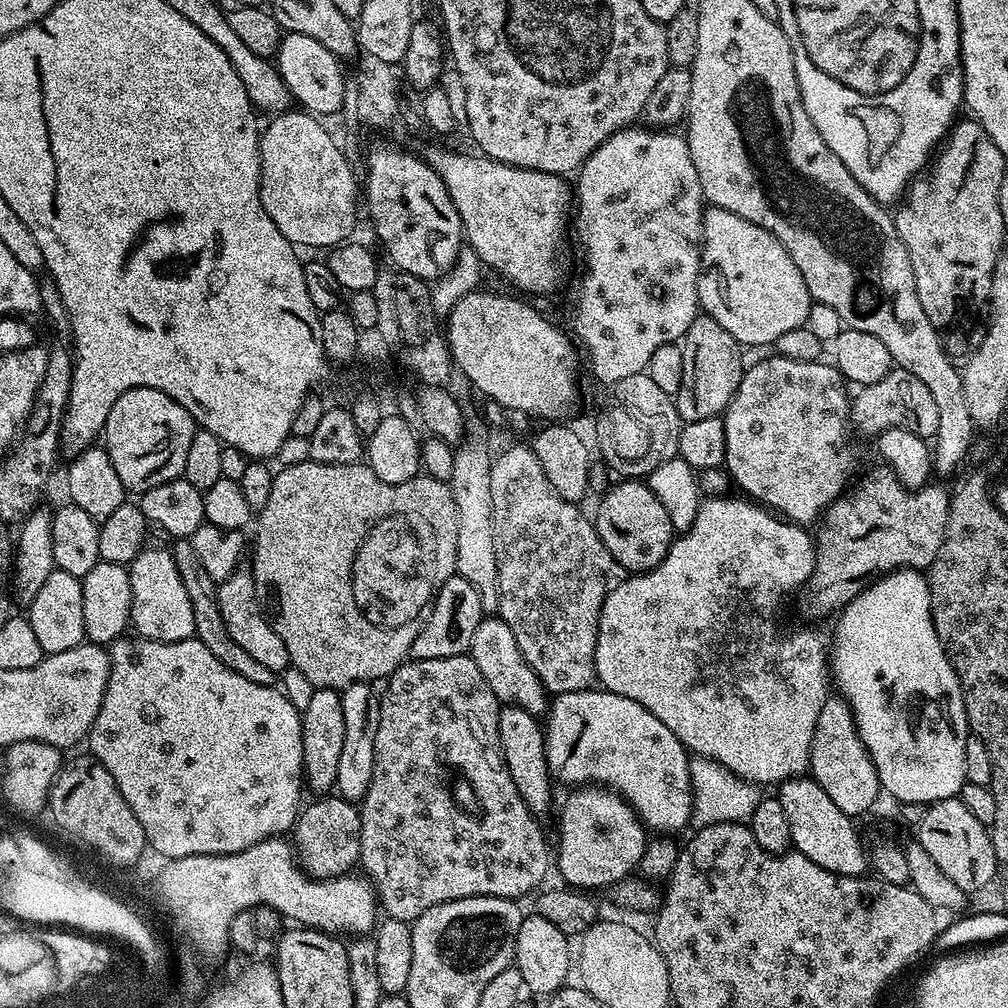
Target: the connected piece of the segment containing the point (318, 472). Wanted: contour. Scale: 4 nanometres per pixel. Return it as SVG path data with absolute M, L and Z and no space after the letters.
M313 460L302 462L298 466L281 467L273 475L270 486L270 499L266 506L255 517L256 545L251 545L250 571L256 580L257 589L273 588L276 591L276 616L274 627L278 638L286 642L288 663L305 676L313 689L333 688L343 690L349 684L366 684L369 682L387 681L394 670L398 670L405 660L409 659L414 638L428 621L428 611L438 590L451 576L457 575L456 555L458 554L458 506L448 482L435 480L426 474L410 478L410 482L382 482L378 474L368 467L367 463L358 464L319 464Z

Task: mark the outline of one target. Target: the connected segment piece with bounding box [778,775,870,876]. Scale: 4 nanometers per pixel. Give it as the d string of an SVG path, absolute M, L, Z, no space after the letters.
M807 775L795 776L786 780L778 788L778 799L782 802L782 811L790 821L792 848L801 852L810 862L822 866L839 876L864 876L869 871L869 853L866 844L860 841L856 833L853 817L842 814L834 802L826 795L826 790Z

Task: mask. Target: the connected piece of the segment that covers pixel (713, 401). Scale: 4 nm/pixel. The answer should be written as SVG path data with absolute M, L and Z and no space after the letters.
M697 314L682 337L682 386L674 397L677 413L684 424L720 416L734 398L744 377L746 359L742 345L719 322L707 314Z

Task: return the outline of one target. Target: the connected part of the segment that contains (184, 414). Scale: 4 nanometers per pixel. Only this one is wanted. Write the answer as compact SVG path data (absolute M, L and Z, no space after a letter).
M153 388L126 390L110 406L110 414L104 423L102 446L108 451L118 478L129 493L139 494L162 482L179 480L186 466L186 453L190 450L190 438L198 431L192 416L174 398Z

